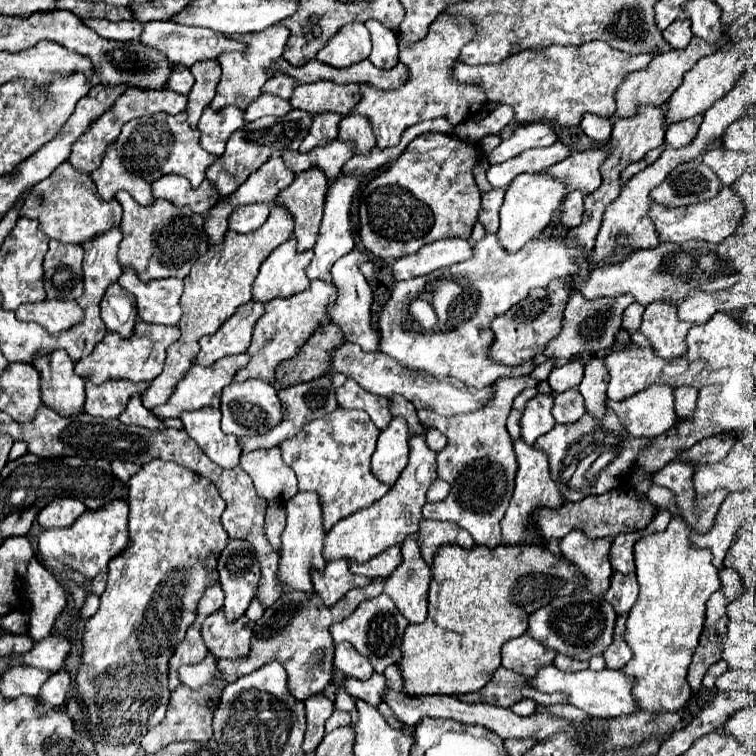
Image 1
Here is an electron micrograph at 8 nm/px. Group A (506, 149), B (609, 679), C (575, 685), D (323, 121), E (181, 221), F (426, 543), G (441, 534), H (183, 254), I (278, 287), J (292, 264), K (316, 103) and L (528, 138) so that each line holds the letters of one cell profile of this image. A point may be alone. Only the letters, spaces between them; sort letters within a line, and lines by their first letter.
A L
B C
D
E H
F G
I J
K

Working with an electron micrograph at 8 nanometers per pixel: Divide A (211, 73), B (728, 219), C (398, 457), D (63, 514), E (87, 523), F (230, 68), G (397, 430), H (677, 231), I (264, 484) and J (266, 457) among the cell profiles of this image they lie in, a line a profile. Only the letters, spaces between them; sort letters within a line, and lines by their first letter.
A
B H
C G
D
E
F
I J

